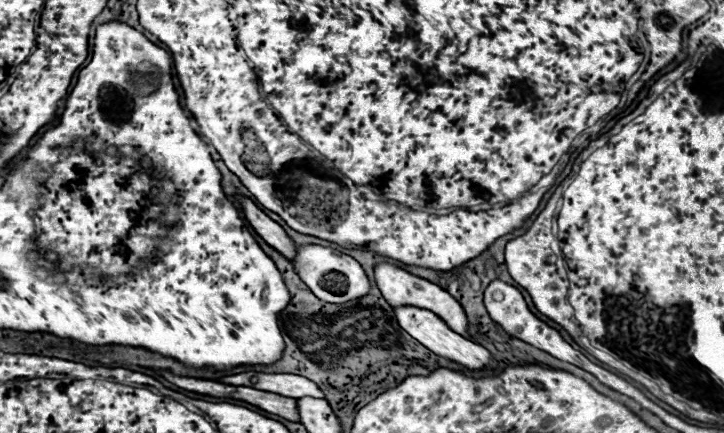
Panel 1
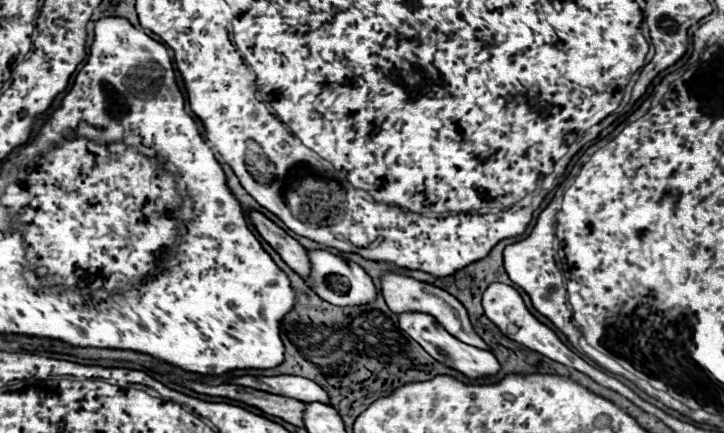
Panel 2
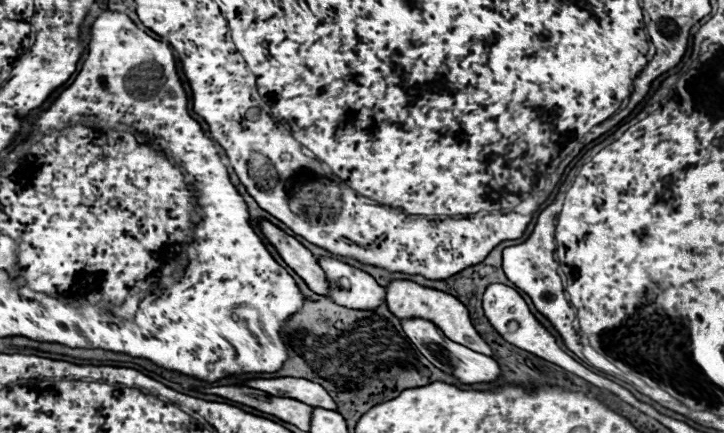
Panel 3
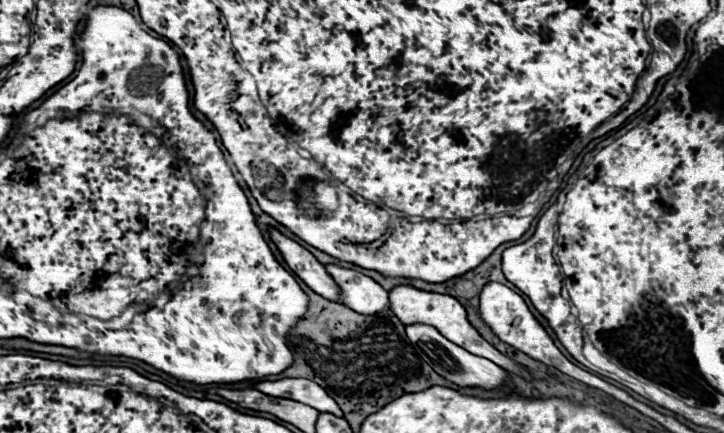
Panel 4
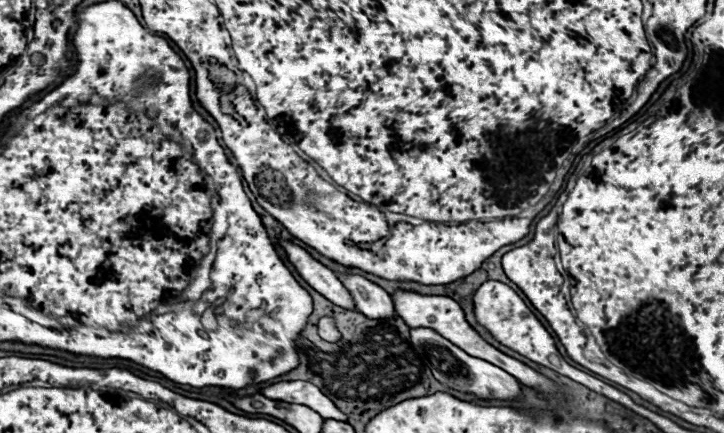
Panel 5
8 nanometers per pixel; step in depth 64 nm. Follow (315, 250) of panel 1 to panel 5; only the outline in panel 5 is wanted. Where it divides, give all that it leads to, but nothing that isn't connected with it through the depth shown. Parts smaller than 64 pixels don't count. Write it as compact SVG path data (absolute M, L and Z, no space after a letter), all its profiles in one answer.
M336 272L336 276L346 286L350 296L354 298L354 306L358 308L358 312L362 312L364 316L374 318L374 320L394 316L392 296L384 288L380 288L378 284L366 280L364 276L358 276L358 274Z

